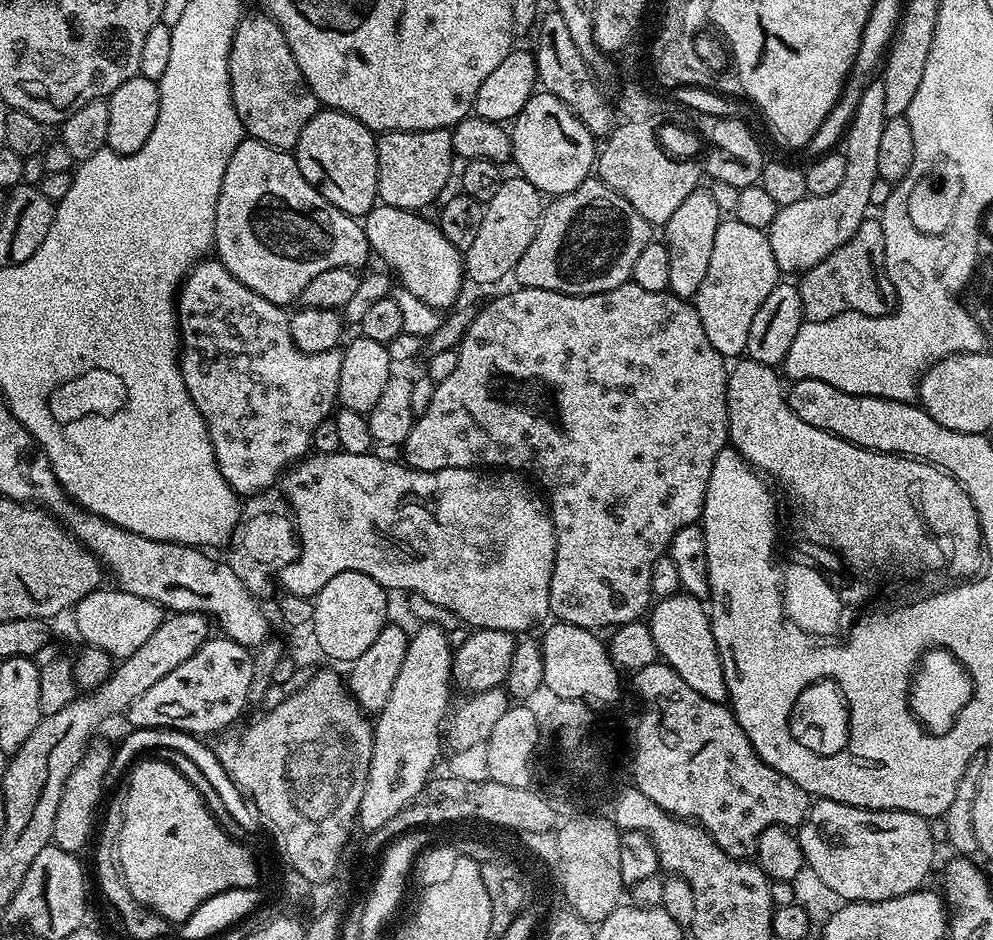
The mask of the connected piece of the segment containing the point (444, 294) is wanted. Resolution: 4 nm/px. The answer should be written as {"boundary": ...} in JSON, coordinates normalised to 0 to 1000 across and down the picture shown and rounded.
{"boundary":[[[380,216],[365,234],[371,263],[378,271],[379,268],[383,271],[384,279],[388,281],[384,282],[388,286],[394,287],[399,294],[403,293],[402,305],[406,310],[417,313],[418,317],[431,322],[435,328],[451,330],[462,317],[463,305],[469,302],[465,269],[449,257],[436,235],[434,238],[423,230],[426,229],[410,221]]]}

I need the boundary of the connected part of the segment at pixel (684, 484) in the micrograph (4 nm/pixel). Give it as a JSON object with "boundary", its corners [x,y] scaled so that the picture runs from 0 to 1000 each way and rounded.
{"boundary":[[[635,300],[622,304],[613,311],[603,311],[602,313],[588,315],[568,314],[560,310],[542,311],[539,309],[535,310],[533,315],[534,319],[495,319],[483,332],[480,331],[476,335],[474,347],[470,349],[469,355],[461,367],[461,389],[450,402],[445,402],[441,405],[437,415],[437,423],[433,423],[433,432],[429,432],[426,443],[418,444],[413,462],[408,466],[405,473],[405,480],[407,480],[405,489],[412,498],[422,502],[440,502],[450,498],[482,499],[484,496],[494,496],[499,500],[519,500],[521,503],[531,504],[535,507],[543,516],[547,527],[550,529],[550,535],[556,547],[556,559],[560,565],[560,593],[558,594],[558,606],[554,615],[554,640],[552,641],[555,654],[565,664],[577,664],[578,666],[586,666],[597,670],[605,670],[604,668],[612,670],[617,666],[633,664],[644,660],[654,650],[655,644],[659,638],[657,624],[655,623],[655,611],[659,606],[659,598],[663,598],[663,594],[667,594],[672,588],[679,568],[683,568],[683,564],[687,564],[687,560],[695,560],[708,550],[711,513],[715,513],[715,496],[719,496],[719,487],[723,487],[723,483],[734,471],[731,411],[733,410],[735,391],[731,386],[730,380],[723,378],[719,372],[719,368],[715,368],[715,360],[711,360],[711,351],[707,351],[707,338],[703,338],[700,322],[694,321],[688,315],[679,315],[674,310],[647,309],[647,304]]]}

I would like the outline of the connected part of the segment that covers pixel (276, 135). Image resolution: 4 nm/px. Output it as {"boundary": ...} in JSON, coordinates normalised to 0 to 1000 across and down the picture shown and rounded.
{"boundary":[[[269,15],[243,20],[232,49],[230,78],[236,117],[247,141],[277,157],[297,159],[308,130],[320,117],[320,107],[304,74],[300,74],[288,36],[284,36],[278,21]]]}

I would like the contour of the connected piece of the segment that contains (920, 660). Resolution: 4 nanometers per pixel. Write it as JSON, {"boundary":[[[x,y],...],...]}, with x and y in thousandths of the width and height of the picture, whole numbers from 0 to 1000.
{"boundary":[[[941,685],[933,687],[928,696],[922,696],[922,707],[916,712],[914,727],[910,728],[907,736],[927,782],[951,785],[965,781],[965,771],[969,762],[976,759],[976,749],[979,749],[984,734],[983,718],[976,701],[966,693],[959,696],[952,685]]]}

